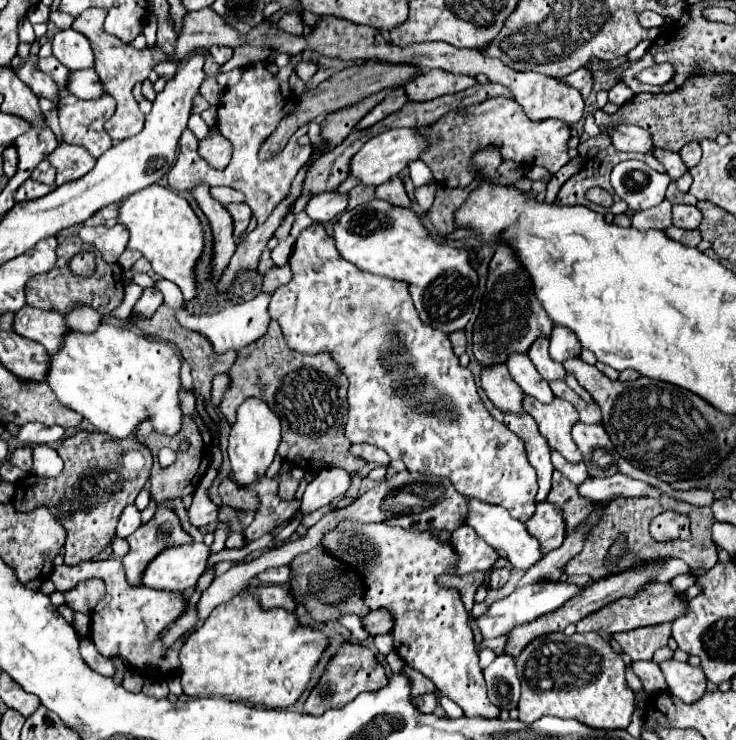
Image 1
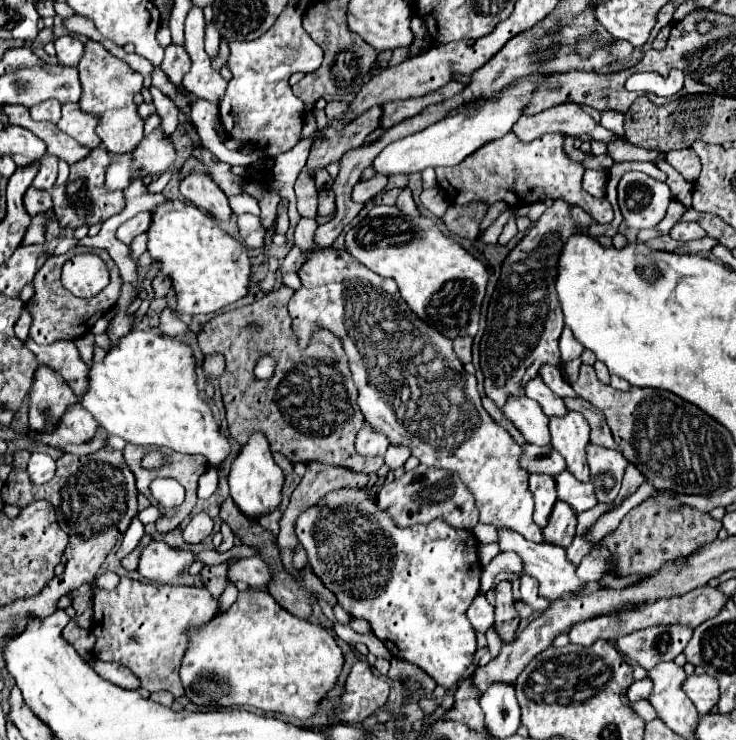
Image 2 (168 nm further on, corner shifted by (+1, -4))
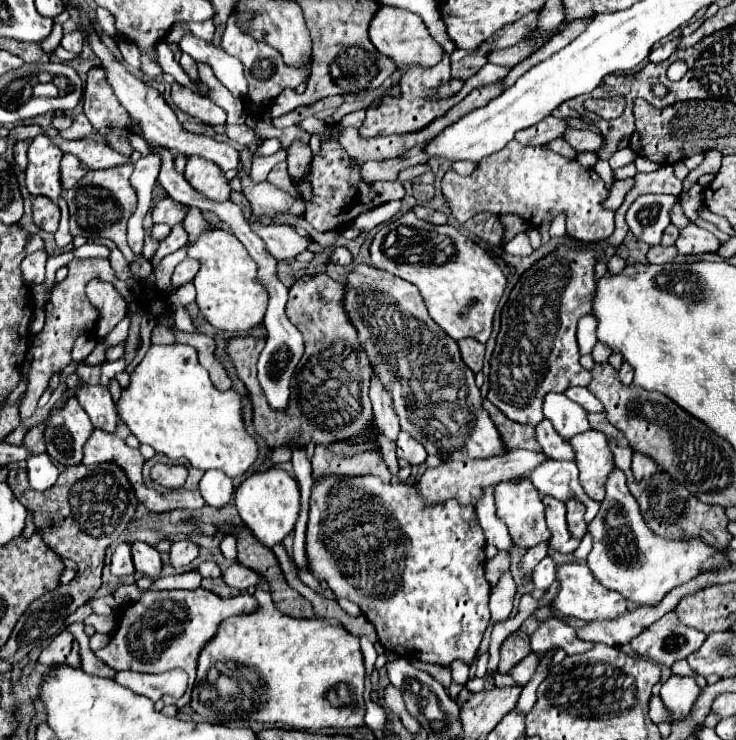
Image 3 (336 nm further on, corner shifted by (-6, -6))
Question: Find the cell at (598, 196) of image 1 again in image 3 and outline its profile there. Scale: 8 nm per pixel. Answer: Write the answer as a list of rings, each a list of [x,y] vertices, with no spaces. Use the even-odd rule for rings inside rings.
[[[510,141],[504,149],[500,149],[498,155],[490,155],[482,159],[476,171],[468,177],[458,175],[456,171],[448,171],[442,179],[442,191],[444,191],[444,197],[448,199],[452,215],[460,225],[482,211],[488,211],[494,215],[516,213],[522,219],[526,219],[532,227],[540,227],[542,221],[554,221],[560,213],[564,213],[568,237],[574,241],[598,243],[608,239],[614,233],[614,211],[602,207],[602,203],[608,199],[608,191],[600,175],[594,169],[584,169],[576,159],[570,161],[544,147],[528,147],[528,145],[520,145],[518,141]]]

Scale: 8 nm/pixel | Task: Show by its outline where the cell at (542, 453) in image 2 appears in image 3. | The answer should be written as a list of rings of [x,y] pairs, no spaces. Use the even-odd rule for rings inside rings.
[[[510,451],[502,457],[488,457],[488,459],[470,459],[470,461],[448,461],[442,463],[440,467],[426,469],[426,473],[416,481],[420,495],[428,503],[444,503],[448,499],[458,499],[460,505],[474,505],[476,499],[482,495],[484,487],[498,485],[500,481],[506,481],[516,475],[524,475],[532,471],[538,463],[546,461],[548,457],[544,453],[534,453],[534,451]]]

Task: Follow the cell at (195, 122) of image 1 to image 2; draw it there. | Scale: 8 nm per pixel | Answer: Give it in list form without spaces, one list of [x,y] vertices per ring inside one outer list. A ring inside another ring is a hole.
[[[197,97],[197,101],[191,107],[191,121],[197,127],[197,133],[201,137],[203,147],[207,147],[219,161],[225,161],[229,165],[247,165],[247,163],[251,163],[253,157],[241,155],[239,151],[231,151],[219,141],[219,137],[215,133],[215,125],[219,123],[217,117],[219,117],[217,115],[217,103],[211,103],[211,101],[205,101],[205,99]]]

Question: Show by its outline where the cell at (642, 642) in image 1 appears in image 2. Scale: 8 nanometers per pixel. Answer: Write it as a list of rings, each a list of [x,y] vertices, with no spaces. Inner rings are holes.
[[[659,625],[635,631],[617,639],[617,649],[629,661],[643,669],[655,667],[661,661],[675,659],[691,639],[691,629],[683,625]]]

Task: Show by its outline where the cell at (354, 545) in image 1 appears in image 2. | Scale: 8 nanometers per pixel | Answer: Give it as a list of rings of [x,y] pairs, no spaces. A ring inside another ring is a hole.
[[[341,489],[325,495],[315,507],[309,507],[295,525],[299,543],[309,555],[309,565],[319,579],[335,591],[339,605],[357,619],[367,619],[373,633],[383,641],[389,653],[401,661],[423,669],[437,685],[447,691],[455,687],[475,657],[475,629],[465,611],[479,593],[481,565],[477,557],[477,541],[471,531],[455,529],[441,519],[427,525],[399,529],[387,513],[369,501],[367,491]],[[385,545],[393,545],[389,579],[385,583]]]

